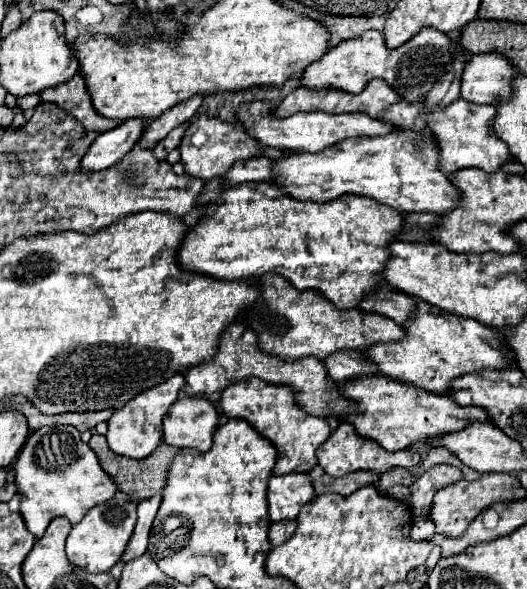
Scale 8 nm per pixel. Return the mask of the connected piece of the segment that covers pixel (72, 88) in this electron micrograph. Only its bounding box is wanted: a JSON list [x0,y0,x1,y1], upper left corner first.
[41,73,121,135]

